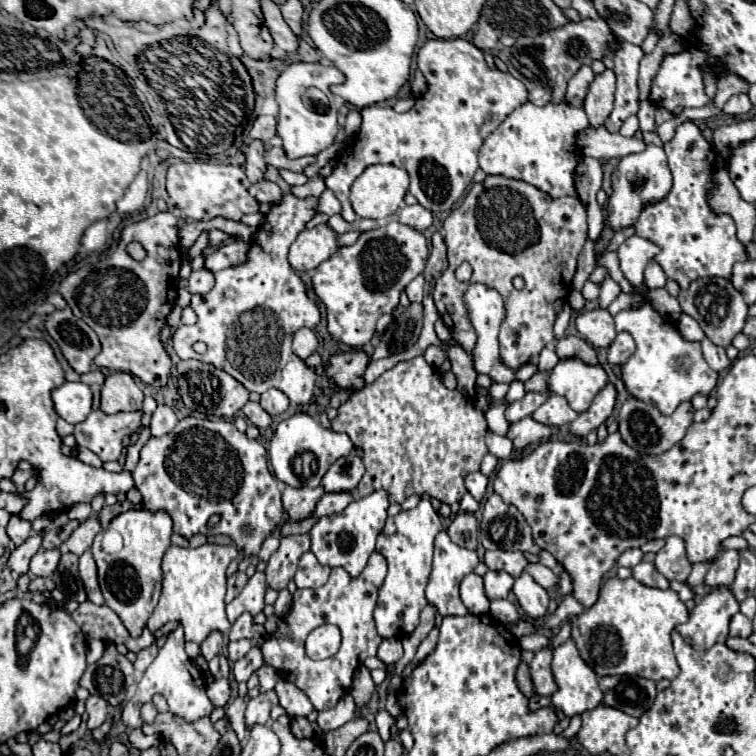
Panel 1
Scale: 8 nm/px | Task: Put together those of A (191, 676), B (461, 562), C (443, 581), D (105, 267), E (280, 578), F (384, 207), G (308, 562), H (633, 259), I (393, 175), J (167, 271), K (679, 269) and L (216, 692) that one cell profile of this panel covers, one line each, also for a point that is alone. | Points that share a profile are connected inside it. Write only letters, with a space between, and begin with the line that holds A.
A
B C
D J
E
F I
G
H
K
L

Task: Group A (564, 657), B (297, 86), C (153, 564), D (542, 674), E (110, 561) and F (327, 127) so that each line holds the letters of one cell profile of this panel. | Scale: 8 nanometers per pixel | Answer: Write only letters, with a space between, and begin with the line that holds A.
A
B F
C E
D

